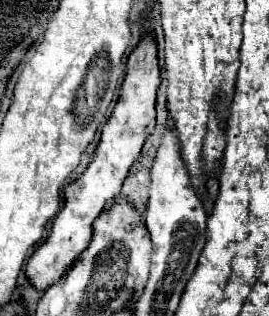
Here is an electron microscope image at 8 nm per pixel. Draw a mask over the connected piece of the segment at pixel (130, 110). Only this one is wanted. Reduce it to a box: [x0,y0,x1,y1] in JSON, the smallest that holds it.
[26,26,160,290]

